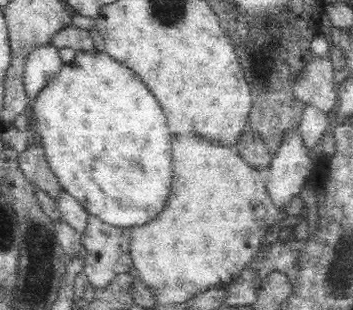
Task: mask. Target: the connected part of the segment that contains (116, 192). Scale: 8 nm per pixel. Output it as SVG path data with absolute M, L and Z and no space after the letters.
M75 51L75 56L71 62L63 63L63 66L55 73L55 76L36 94L31 101L36 120L38 122L37 131L42 138L42 149L45 151L46 159L57 175L60 186L67 190L88 213L99 217L105 223L115 226L133 227L137 224L147 223L153 216L165 206L167 194L169 194L169 184L173 178L173 152L171 152L171 130L167 126L165 112L157 98L151 94L151 90L141 82L138 74L124 63L115 60L107 51Z

